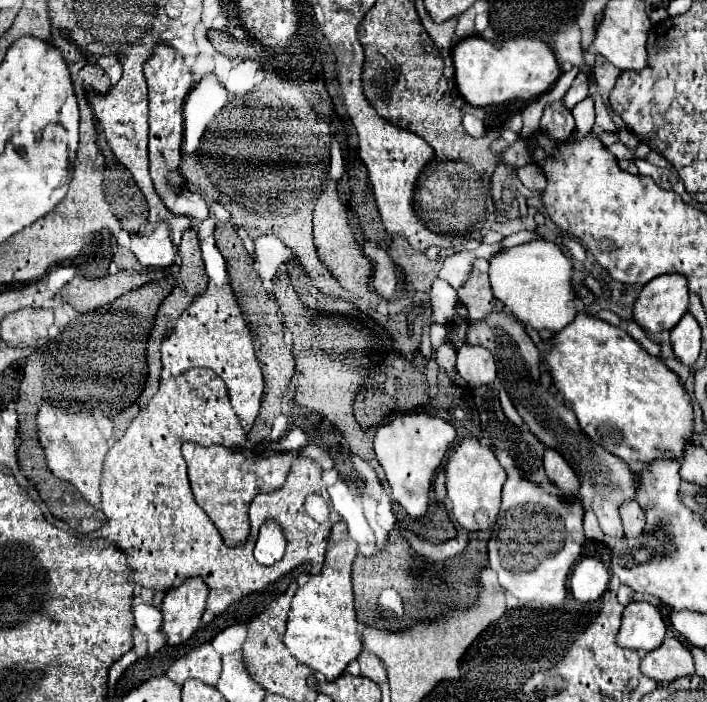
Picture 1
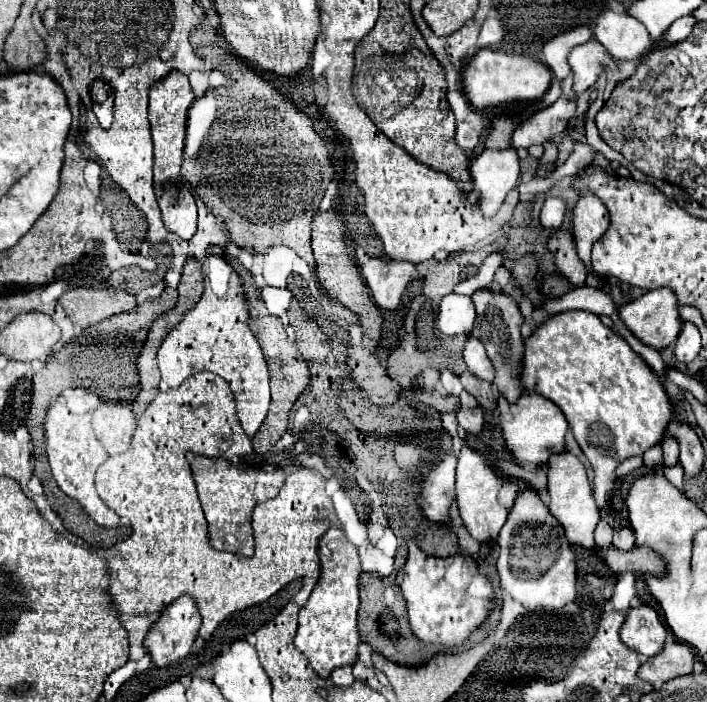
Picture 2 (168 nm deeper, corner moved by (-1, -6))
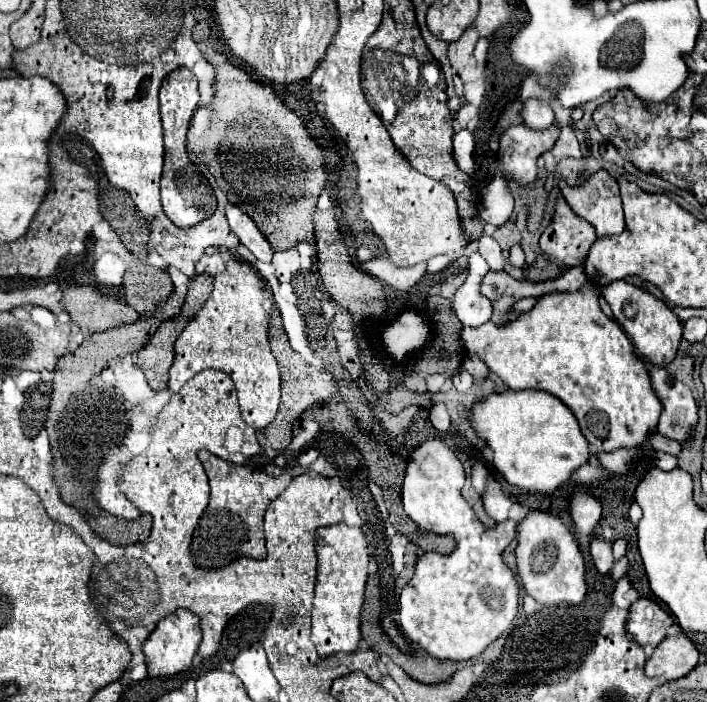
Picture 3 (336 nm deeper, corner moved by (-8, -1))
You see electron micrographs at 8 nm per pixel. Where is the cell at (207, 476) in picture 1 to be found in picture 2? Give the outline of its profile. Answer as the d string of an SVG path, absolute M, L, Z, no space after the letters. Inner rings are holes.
M188 452L188 462L196 480L196 488L200 494L202 510L208 520L208 540L214 550L252 556L254 554L254 536L252 536L252 510L256 504L274 498L286 478L282 468L274 472L254 470L254 468L240 468L234 466L226 458L206 458Z

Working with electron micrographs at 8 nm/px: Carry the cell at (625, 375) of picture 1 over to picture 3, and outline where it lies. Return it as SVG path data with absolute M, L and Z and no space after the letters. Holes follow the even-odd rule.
M585 283L575 293L551 293L537 299L537 305L515 319L507 327L495 327L487 321L481 327L463 327L461 339L469 353L475 353L493 373L497 373L503 383L515 391L519 389L539 389L559 397L579 419L581 433L585 439L601 453L611 453L617 449L635 449L647 443L649 435L657 427L657 417L661 417L661 403L653 393L653 383L649 381L649 371L645 361L639 361L633 353L633 343L627 333L609 319L599 307L599 295L593 291L593 283Z

